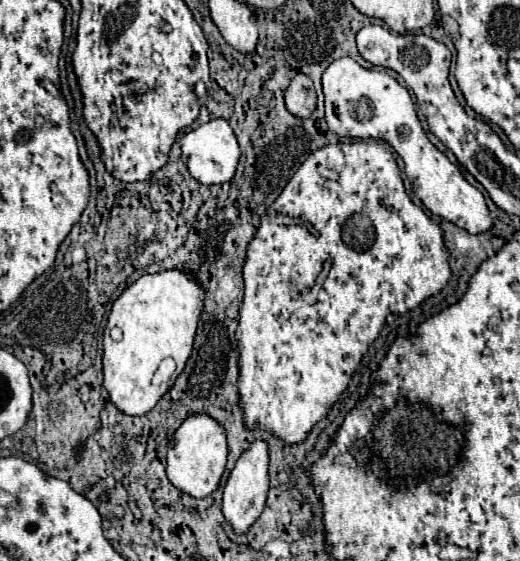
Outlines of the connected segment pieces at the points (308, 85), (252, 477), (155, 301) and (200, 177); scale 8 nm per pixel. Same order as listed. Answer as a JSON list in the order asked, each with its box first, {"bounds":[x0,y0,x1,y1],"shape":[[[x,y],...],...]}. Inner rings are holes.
[{"bounds":[284,74,316,118],"shape":[[[298,74],[284,92],[286,108],[300,118],[310,116],[316,110],[316,92],[314,84],[306,74]]]},{"bounds":[222,440,268,534],"shape":[[[254,440],[250,448],[238,458],[234,470],[230,472],[230,478],[224,486],[224,504],[222,514],[232,524],[232,528],[238,534],[248,532],[248,528],[254,524],[254,520],[262,514],[268,494],[268,442],[266,440]]]},{"bounds":[102,268,206,416],"shape":[[[172,268],[140,276],[116,298],[104,330],[102,363],[104,388],[118,410],[128,416],[142,416],[172,388],[192,356],[196,328],[204,310],[204,296],[206,288],[190,270]],[[114,326],[122,330],[120,342],[110,338]],[[164,358],[174,358],[176,370],[170,380],[156,384],[154,372]]]},{"bounds":[180,118,240,184],"shape":[[[214,118],[190,132],[186,132],[180,138],[180,146],[182,146],[182,160],[188,166],[192,178],[196,178],[200,184],[222,184],[232,180],[236,166],[238,166],[238,158],[240,158],[240,148],[236,142],[236,136],[230,128],[230,124],[224,118]]]}]

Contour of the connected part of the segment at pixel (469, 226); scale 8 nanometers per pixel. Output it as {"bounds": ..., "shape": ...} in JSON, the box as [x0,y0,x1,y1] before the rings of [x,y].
{"bounds":[322,58,492,234],"shape":[[[340,58],[334,60],[322,74],[322,86],[326,122],[330,132],[344,138],[386,140],[404,160],[404,170],[408,180],[412,182],[414,194],[432,214],[468,230],[470,234],[486,232],[492,226],[492,218],[482,192],[474,188],[446,158],[446,154],[442,154],[428,140],[416,116],[416,108],[408,90],[400,86],[392,76],[388,76],[386,72],[362,68],[352,58]]]}

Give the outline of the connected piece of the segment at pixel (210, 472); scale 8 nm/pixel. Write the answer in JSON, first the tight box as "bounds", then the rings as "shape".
{"bounds":[166,414,228,498],"shape":[[[190,414],[174,434],[172,446],[168,450],[166,474],[170,482],[182,492],[196,498],[204,498],[218,488],[222,472],[226,468],[226,456],[228,456],[228,442],[224,426],[208,414]]]}

